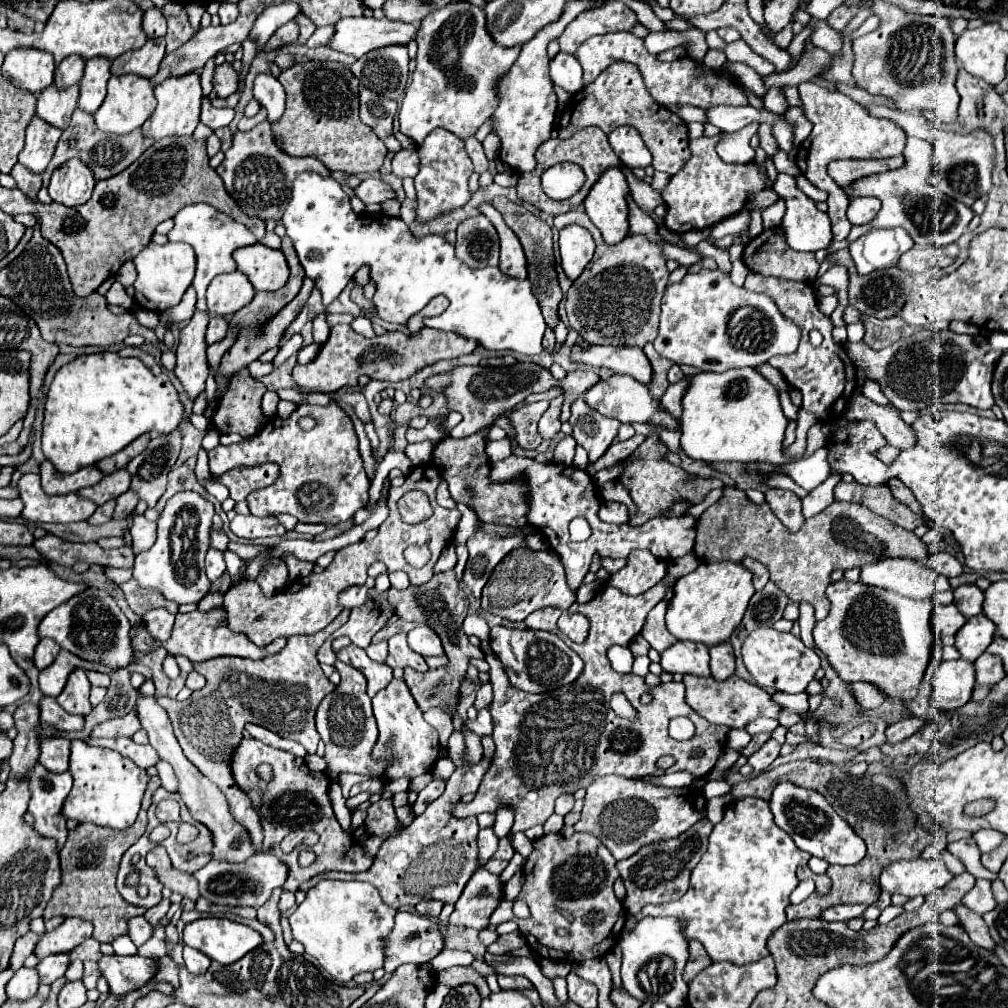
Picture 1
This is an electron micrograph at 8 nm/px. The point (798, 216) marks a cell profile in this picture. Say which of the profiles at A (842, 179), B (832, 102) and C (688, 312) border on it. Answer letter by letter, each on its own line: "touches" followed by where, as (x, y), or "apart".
A: apart
B: touches (830, 226)
C: apart

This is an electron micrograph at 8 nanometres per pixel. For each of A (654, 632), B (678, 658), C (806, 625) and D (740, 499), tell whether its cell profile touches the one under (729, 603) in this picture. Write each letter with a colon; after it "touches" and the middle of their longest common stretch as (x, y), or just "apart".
A: touches (665, 623)
B: touches (694, 642)
C: apart
D: touches (721, 560)

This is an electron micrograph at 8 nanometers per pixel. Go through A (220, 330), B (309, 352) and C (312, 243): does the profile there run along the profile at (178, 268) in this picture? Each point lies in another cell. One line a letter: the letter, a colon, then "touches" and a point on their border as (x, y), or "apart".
A: apart
B: apart
C: apart

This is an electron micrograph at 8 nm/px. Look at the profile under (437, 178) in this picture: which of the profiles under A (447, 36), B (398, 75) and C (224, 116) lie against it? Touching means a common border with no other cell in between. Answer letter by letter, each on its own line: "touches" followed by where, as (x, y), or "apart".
A: touches (443, 128)
B: apart
C: apart

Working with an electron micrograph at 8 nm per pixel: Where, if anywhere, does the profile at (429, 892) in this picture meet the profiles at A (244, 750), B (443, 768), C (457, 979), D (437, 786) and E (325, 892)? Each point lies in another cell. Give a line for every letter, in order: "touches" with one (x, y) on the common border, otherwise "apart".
A: touches (338, 870)
B: touches (453, 771)
C: apart
D: touches (433, 800)
E: touches (358, 880)

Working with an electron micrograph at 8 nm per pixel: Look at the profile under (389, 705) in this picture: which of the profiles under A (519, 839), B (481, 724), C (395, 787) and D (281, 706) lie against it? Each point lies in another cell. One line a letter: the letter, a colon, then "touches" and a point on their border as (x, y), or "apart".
A: apart
B: apart
C: touches (399, 778)
D: apart

